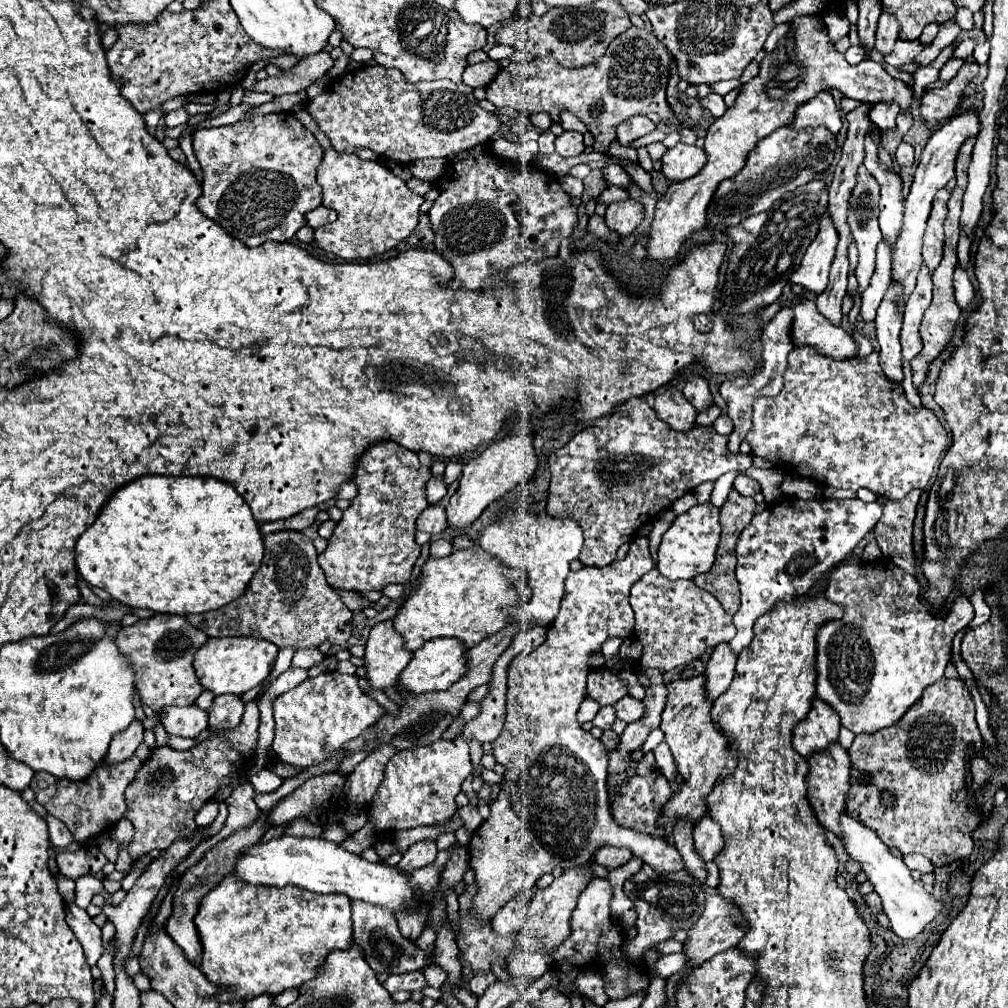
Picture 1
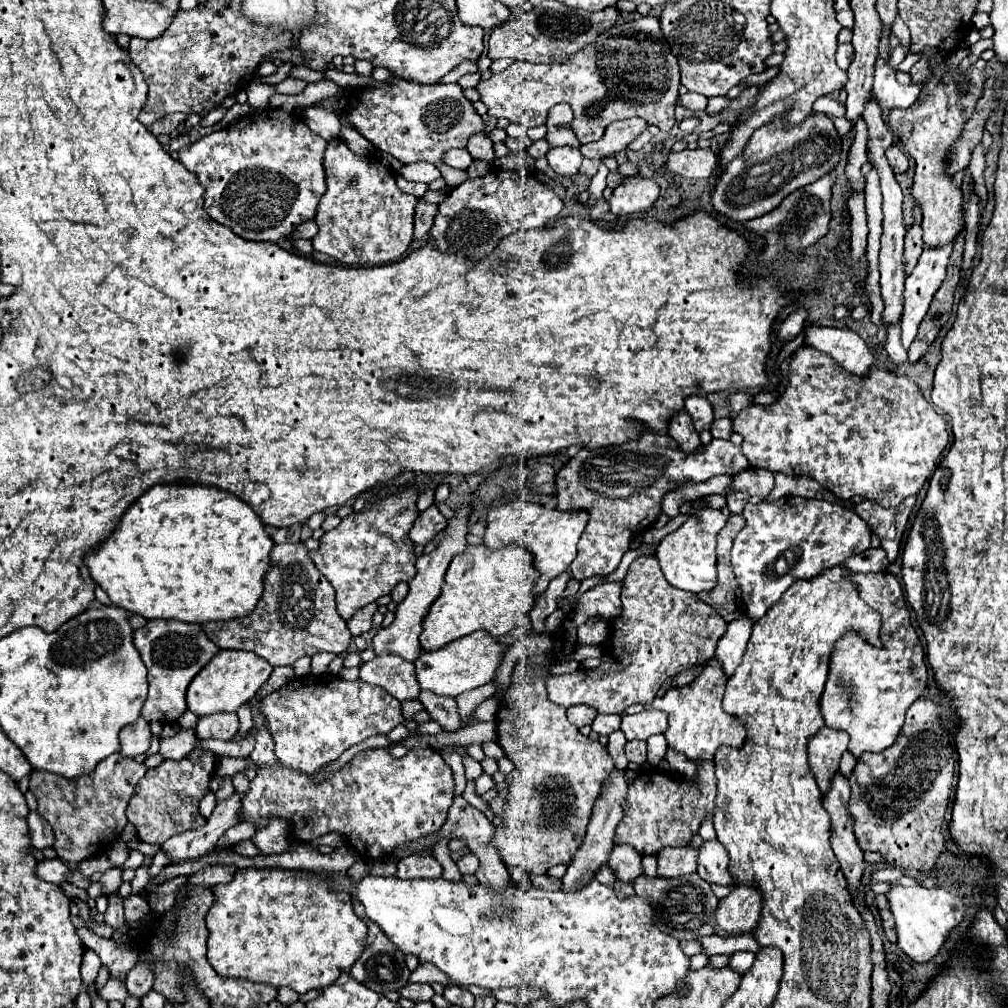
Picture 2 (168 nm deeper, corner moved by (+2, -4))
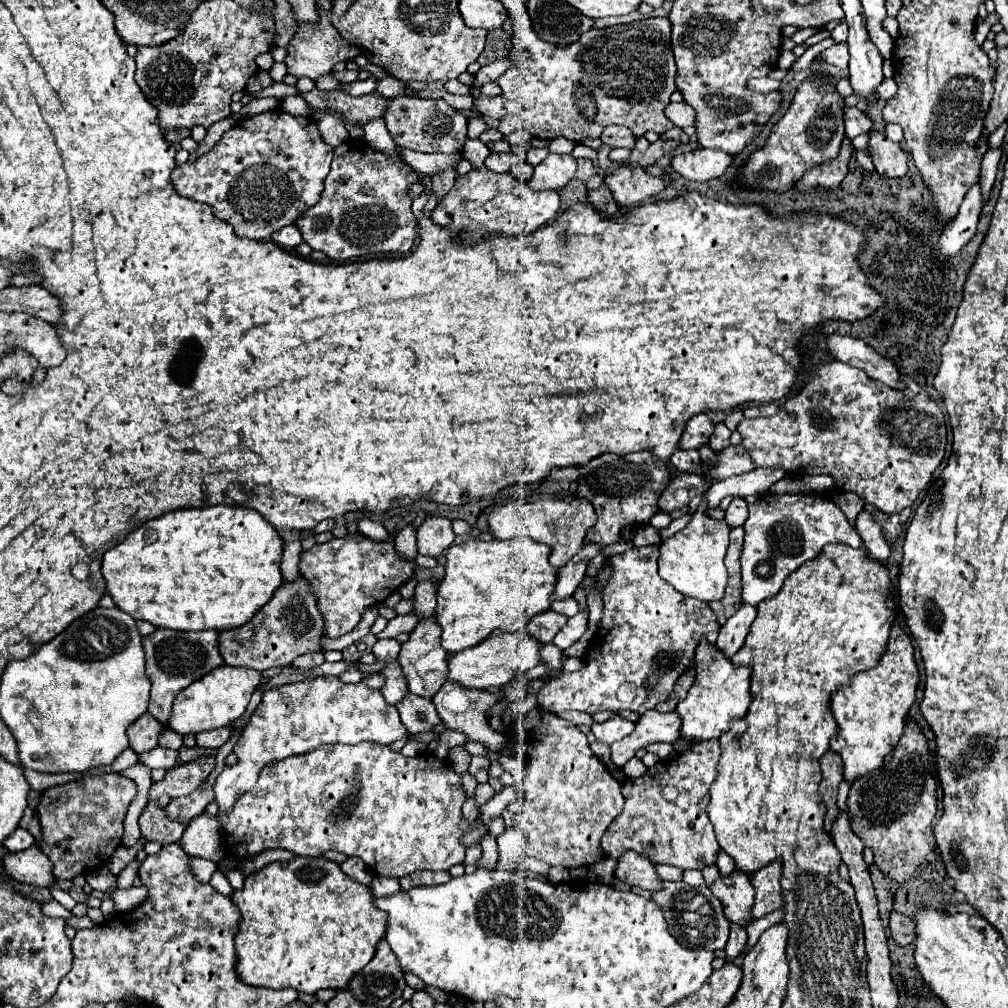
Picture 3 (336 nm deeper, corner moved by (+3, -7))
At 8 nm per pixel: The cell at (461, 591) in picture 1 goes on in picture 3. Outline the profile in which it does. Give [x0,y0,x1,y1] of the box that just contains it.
[436,538,556,652]

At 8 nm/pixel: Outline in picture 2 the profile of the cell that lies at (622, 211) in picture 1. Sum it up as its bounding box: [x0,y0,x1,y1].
[609,177,659,215]

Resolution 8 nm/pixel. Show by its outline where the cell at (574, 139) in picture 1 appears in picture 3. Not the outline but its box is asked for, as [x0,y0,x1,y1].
[528,154,578,190]

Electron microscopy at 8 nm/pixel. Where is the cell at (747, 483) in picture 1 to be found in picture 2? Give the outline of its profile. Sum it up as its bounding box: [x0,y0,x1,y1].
[727,491,749,513]

